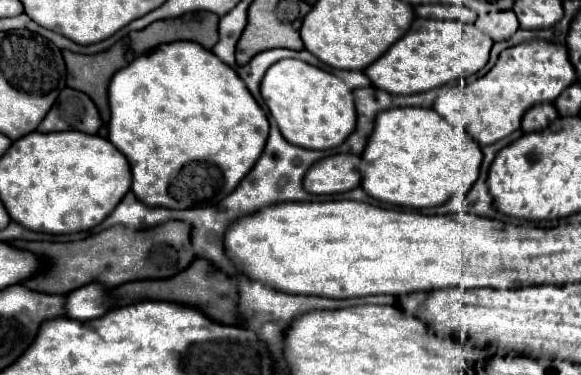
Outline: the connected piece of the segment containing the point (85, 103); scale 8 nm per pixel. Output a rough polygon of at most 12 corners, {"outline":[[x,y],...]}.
{"outline":[[63,88],[39,132],[79,130],[101,126],[93,100]]}

